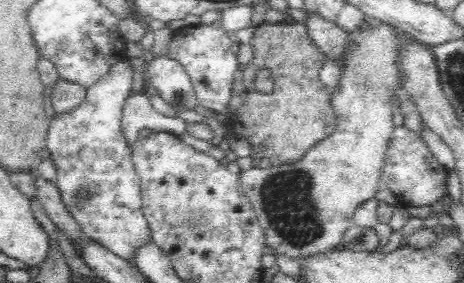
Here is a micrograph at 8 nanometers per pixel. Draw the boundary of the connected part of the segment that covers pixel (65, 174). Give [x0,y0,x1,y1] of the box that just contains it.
[45,58,151,263]

